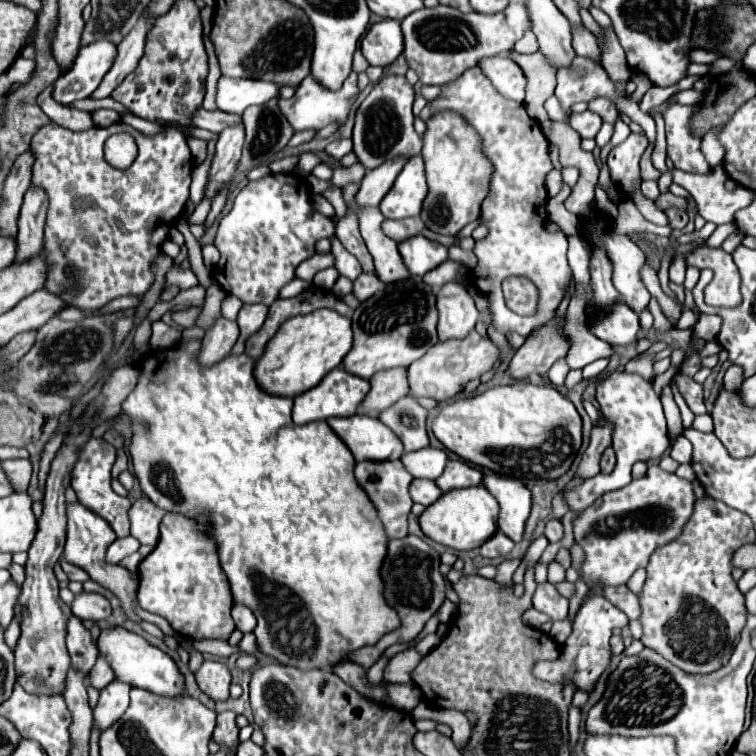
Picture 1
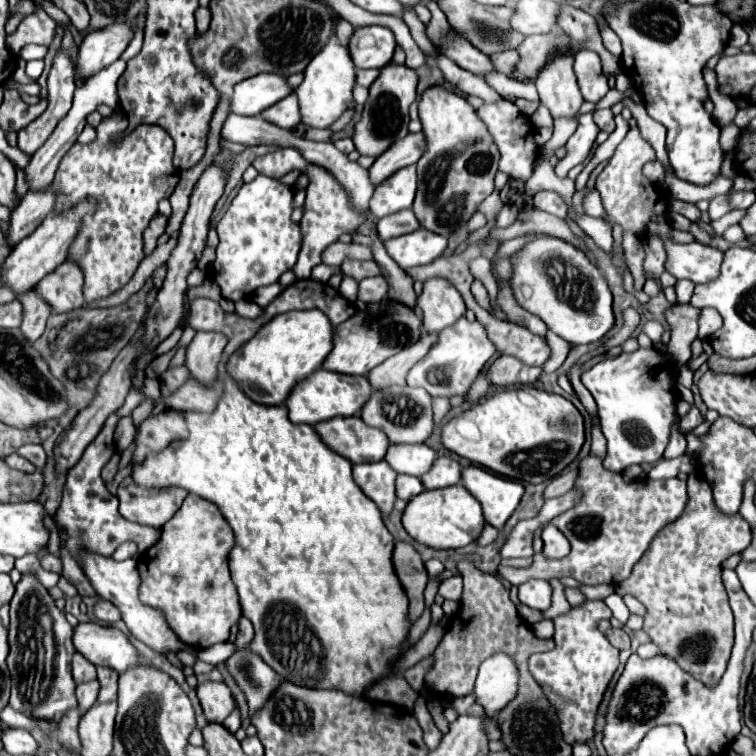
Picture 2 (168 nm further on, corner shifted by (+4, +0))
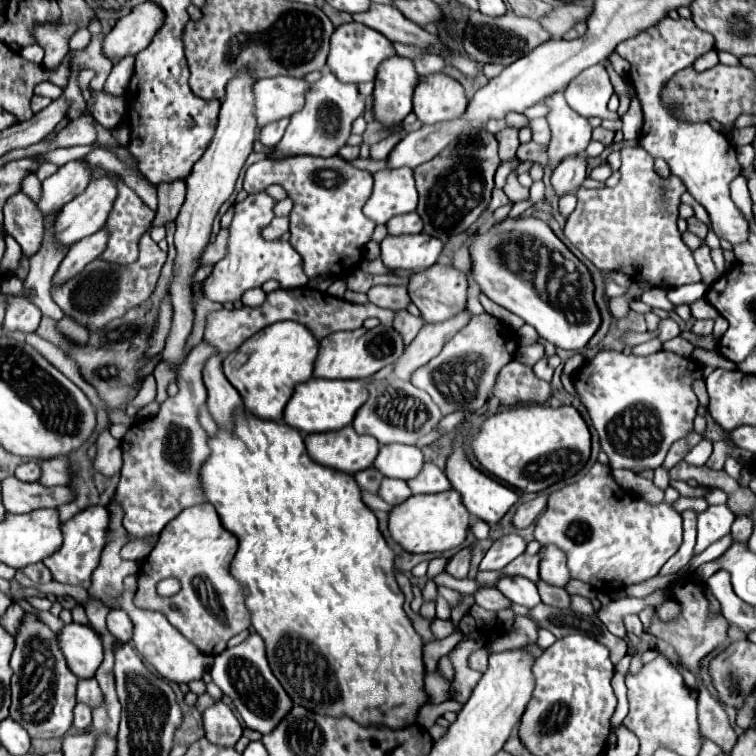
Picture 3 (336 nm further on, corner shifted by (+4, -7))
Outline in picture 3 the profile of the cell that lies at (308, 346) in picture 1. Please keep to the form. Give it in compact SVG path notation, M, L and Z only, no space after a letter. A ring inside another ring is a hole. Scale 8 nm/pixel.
M280 321L264 327L246 339L234 353L224 357L222 369L226 379L236 387L244 399L244 407L260 417L270 421L280 421L284 405L288 403L294 387L312 377L314 361L318 357L318 339L308 331L308 327L296 321Z

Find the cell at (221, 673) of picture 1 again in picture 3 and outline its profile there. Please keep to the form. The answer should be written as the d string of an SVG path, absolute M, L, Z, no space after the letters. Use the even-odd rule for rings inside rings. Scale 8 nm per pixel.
M216 701L202 713L206 737L218 745L236 745L242 735L242 727L232 709L224 701Z

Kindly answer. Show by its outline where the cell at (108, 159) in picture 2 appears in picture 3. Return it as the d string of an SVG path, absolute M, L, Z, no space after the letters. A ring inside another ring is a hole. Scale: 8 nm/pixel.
M84 163L84 165L86 165L86 169L90 171L90 177L92 177L92 179L110 177L110 179L116 183L116 187L118 187L118 195L116 195L114 207L112 207L110 217L108 217L106 227L104 227L106 233L108 233L108 245L106 245L104 253L102 253L98 259L104 259L104 261L108 261L108 263L116 263L116 265L126 267L126 265L130 265L130 263L136 261L136 257L138 257L138 241L140 241L140 235L144 235L144 233L150 229L152 219L154 219L154 211L152 211L152 209L150 209L150 207L120 179L120 175L108 171L108 169L100 167L100 165L92 165L92 163Z

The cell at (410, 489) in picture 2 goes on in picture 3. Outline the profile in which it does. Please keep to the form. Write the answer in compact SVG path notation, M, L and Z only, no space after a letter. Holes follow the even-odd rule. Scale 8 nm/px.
M384 479L380 485L380 497L390 503L390 505L400 505L404 503L408 497L412 497L412 491L408 487L406 481L402 479Z

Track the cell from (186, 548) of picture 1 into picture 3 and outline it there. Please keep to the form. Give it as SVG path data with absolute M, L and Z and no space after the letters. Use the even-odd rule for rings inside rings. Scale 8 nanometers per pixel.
M200 503L196 507L184 509L176 519L172 519L172 523L168 523L168 527L164 527L156 547L152 549L152 553L140 565L138 591L136 591L136 597L134 597L136 607L164 613L168 617L168 621L192 645L196 645L202 653L206 653L206 655L222 653L226 649L226 643L228 643L230 637L234 637L240 631L250 627L250 613L248 613L248 609L244 605L242 589L240 589L238 581L232 577L232 573L230 573L230 561L232 561L236 549L238 549L238 539L230 531L226 531L222 527L216 509L210 503ZM166 577L180 579L182 581L182 591L172 595L172 597L160 597L156 593L156 585L158 585L158 581L162 581Z

